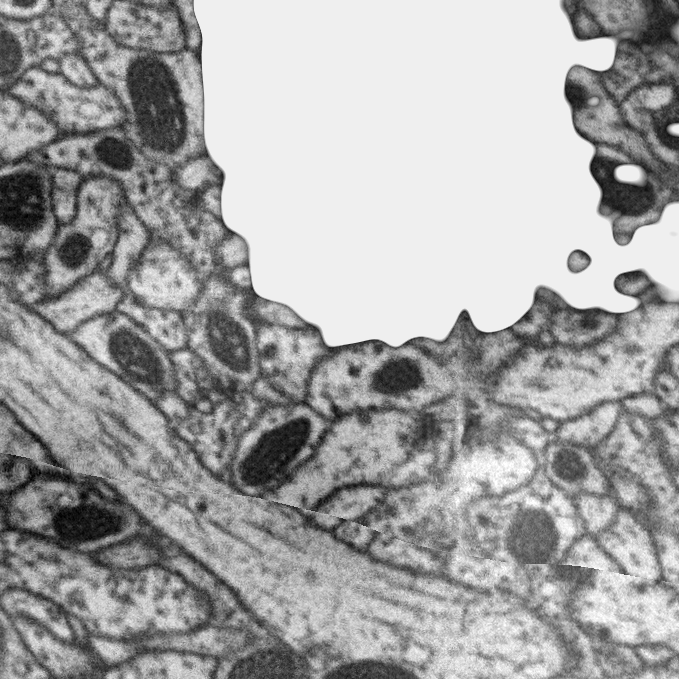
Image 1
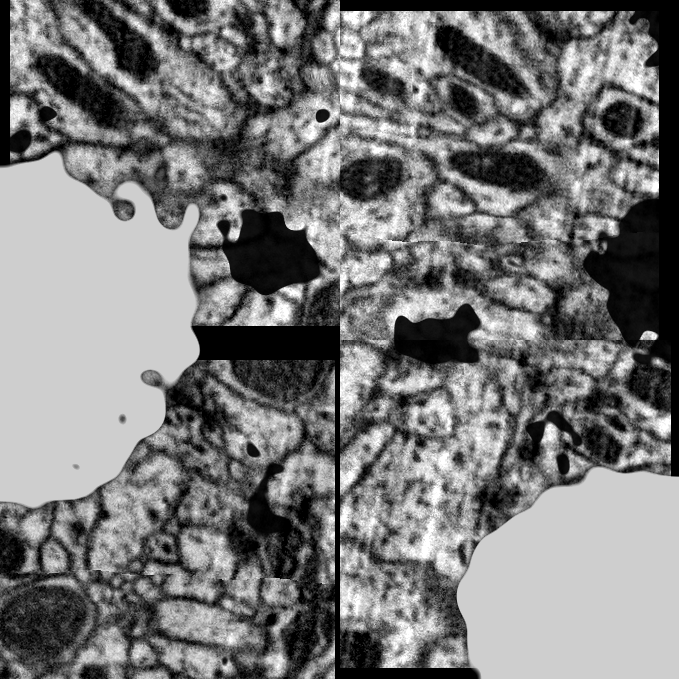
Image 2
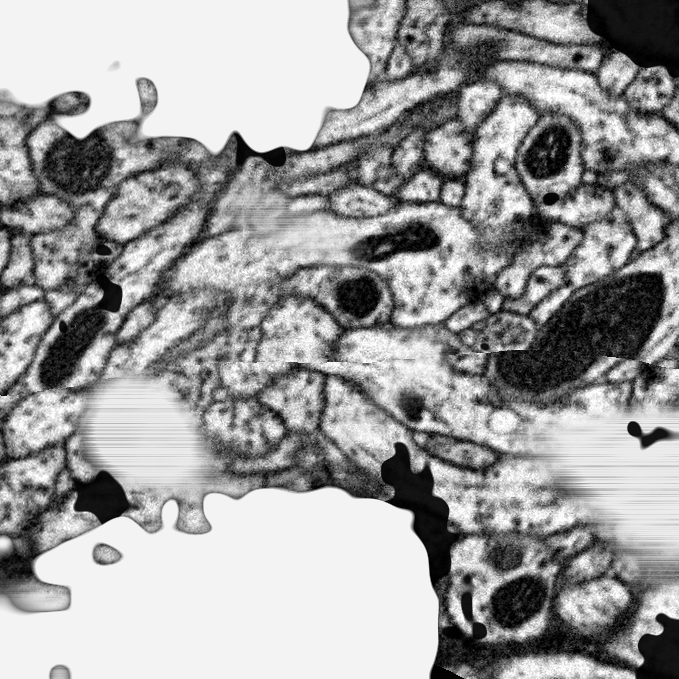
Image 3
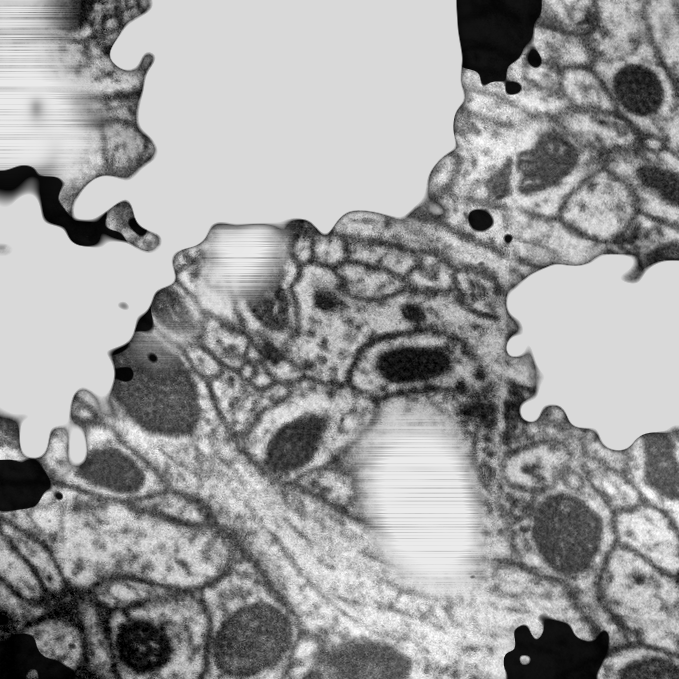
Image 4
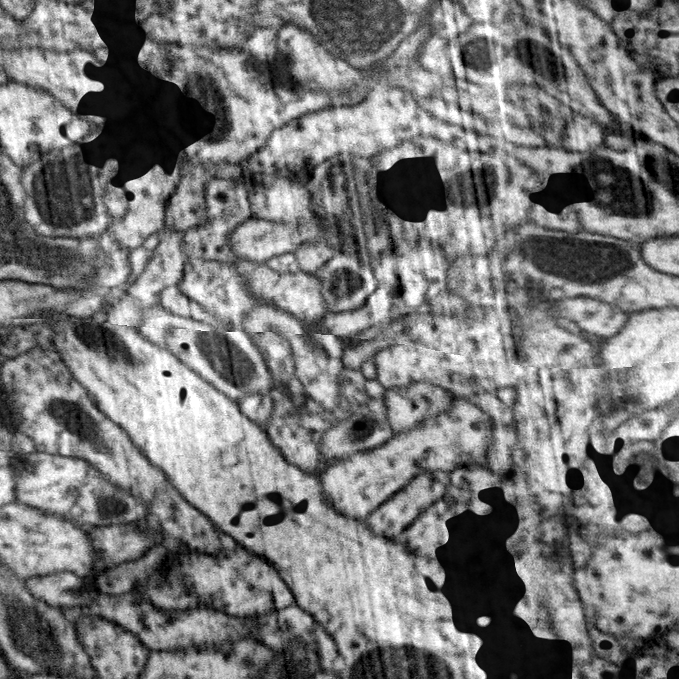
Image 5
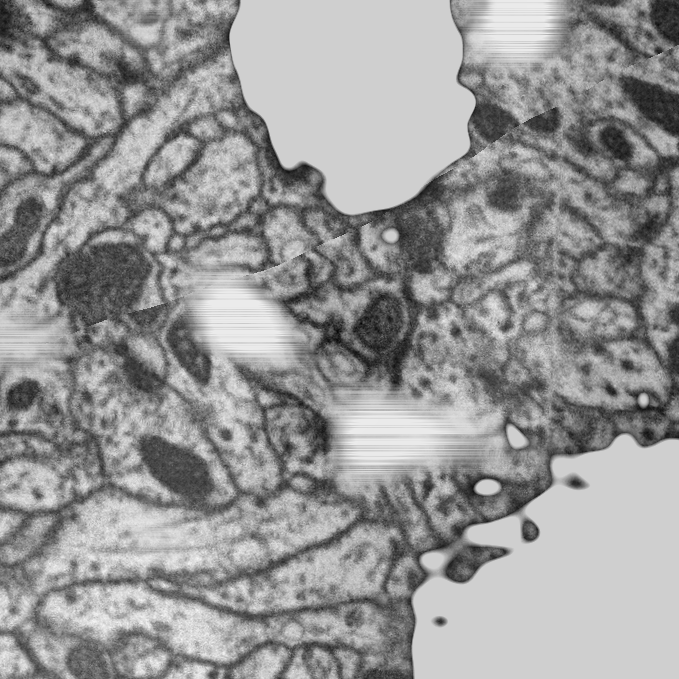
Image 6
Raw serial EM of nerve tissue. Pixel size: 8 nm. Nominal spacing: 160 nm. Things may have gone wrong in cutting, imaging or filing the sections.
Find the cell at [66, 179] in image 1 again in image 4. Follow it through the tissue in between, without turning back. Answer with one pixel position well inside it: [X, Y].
[124, 144]

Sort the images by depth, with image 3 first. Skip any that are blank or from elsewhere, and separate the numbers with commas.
3, 4, 1, 5, 2, 6

